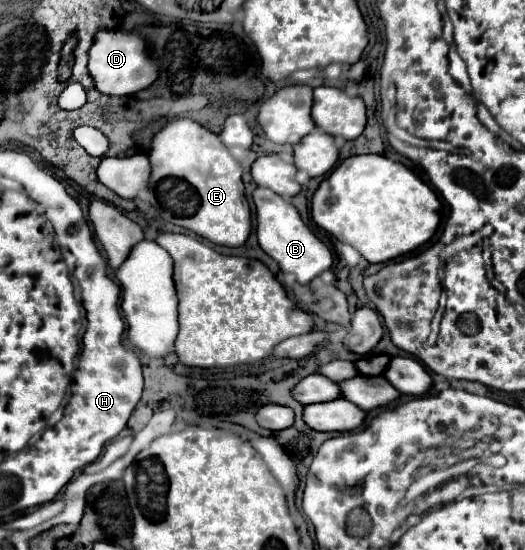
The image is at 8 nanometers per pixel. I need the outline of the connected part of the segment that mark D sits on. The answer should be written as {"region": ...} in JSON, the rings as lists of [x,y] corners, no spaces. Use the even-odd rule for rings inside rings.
{"region":[[[98,29],[94,43],[88,51],[88,71],[94,81],[94,87],[104,95],[136,95],[142,89],[148,89],[158,79],[156,61],[148,57],[144,39],[134,31],[122,29]]]}

